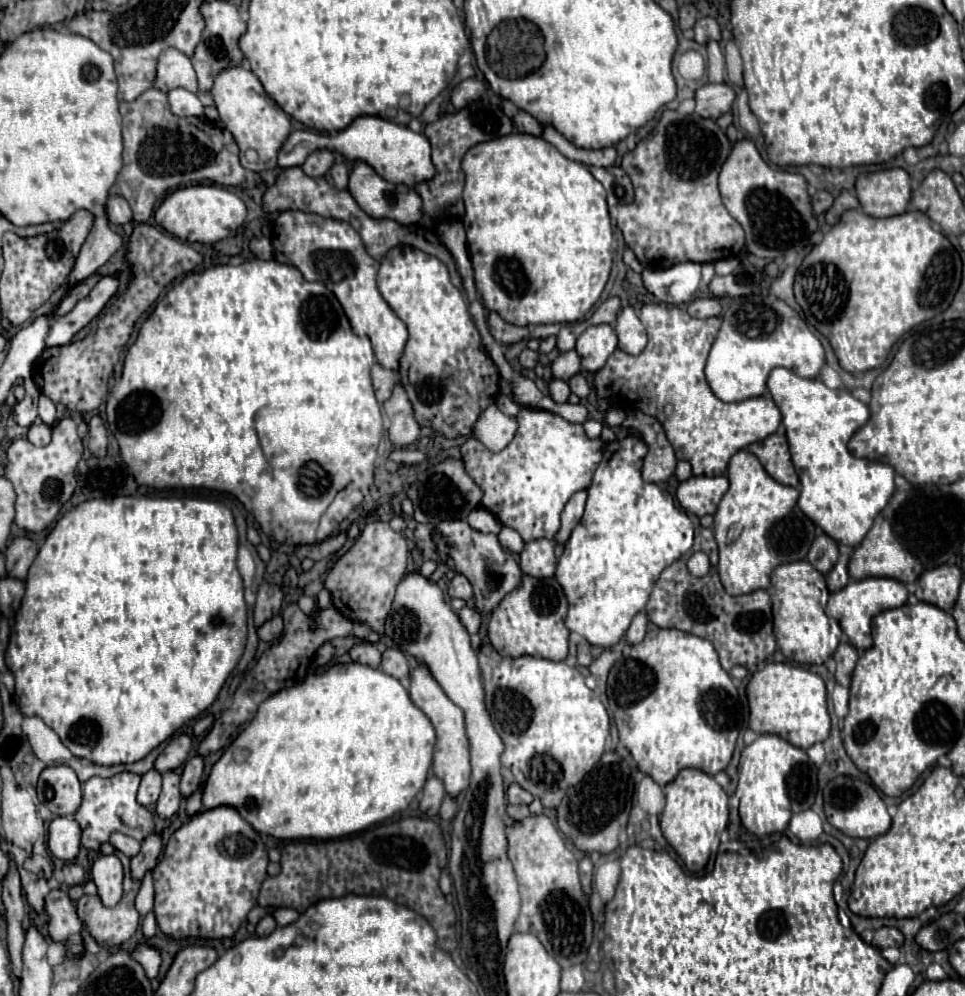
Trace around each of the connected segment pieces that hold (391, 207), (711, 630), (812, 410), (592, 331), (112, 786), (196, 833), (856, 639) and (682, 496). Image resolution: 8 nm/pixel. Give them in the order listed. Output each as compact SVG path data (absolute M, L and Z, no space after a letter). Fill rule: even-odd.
M357 161L353 171L349 173L349 185L347 191L351 191L353 199L357 201L357 205L373 219L393 219L401 225L413 225L421 219L421 199L417 195L415 189L407 187L407 185L393 185L387 183L385 179L381 179L371 165Z
M695 529L695 545L687 555L669 565L657 579L647 603L649 621L657 627L675 627L711 641L715 651L719 653L719 661L725 671L735 665L751 667L759 661L765 661L769 653L775 651L771 597L767 597L767 591L755 591L751 595L733 597L723 589L717 575L717 545L711 529ZM693 551L705 551L711 559L711 569L705 577L693 577L685 567L687 555L691 555Z
M775 367L769 373L767 391L771 393L775 405L781 411L781 423L785 427L785 435L789 441L791 459L801 481L801 495L797 501L799 509L835 541L849 547L857 547L871 529L875 515L887 505L889 497L895 491L895 473L891 467L869 459L855 459L847 451L849 437L867 423L869 407L855 399L847 389L829 389L821 383L821 379L805 379L785 367Z
M611 325L589 327L579 335L575 345L575 351L581 357L581 367L589 373L599 371L615 349L617 349L617 335Z
M125 771L111 779L91 777L89 781L83 783L83 803L75 813L75 821L79 823L79 827L83 831L81 845L85 849L99 851L99 847L109 841L111 833L123 833L137 841L143 841L149 833L155 831L155 815L147 807L143 807L135 801L139 781L141 781L141 777L137 773Z
M233 807L193 815L171 835L163 859L153 869L153 913L159 929L173 939L233 937L257 903L267 863L267 849L259 833Z
M867 577L861 581L851 581L841 591L831 593L829 603L827 603L827 615L837 619L843 633L849 637L851 645L863 651L871 647L871 629L869 629L871 619L879 611L885 611L887 607L901 607L903 603L907 603L907 597L909 593L901 581L891 579L891 577Z
M689 477L677 487L677 501L679 505L697 515L713 515L723 493L727 491L729 481L727 477Z

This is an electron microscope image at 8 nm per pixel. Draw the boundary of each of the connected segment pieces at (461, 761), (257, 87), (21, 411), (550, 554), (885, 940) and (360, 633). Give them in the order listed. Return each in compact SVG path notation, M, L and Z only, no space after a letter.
M419 663L411 671L411 685L409 685L409 697L411 701L429 717L429 721L435 727L437 743L433 753L433 771L443 779L445 789L449 795L459 795L469 787L469 775L471 775L471 763L469 763L469 739L465 733L465 717L463 711L451 703L451 699L445 695L441 685L435 681L427 665Z
M243 65L221 69L213 79L211 97L219 111L219 119L227 131L233 133L239 145L241 165L249 171L267 171L277 167L277 151L287 139L291 131L289 117L275 105L273 99L267 97L259 79L251 73L251 69Z
M29 381L25 389L25 399L13 407L13 417L19 425L29 427L37 419L37 397L39 397L39 387L33 387L33 383Z
M535 539L525 543L525 549L519 555L521 571L535 577L551 577L555 573L557 557L555 543L549 539Z
M881 927L875 931L873 945L877 949L887 949L887 947L901 947L903 945L903 935L895 927Z
M355 621L353 635L359 637L359 639L363 639L363 641L369 641L369 643L377 643L381 639L381 635L377 631L373 631L367 623L361 623L361 621Z

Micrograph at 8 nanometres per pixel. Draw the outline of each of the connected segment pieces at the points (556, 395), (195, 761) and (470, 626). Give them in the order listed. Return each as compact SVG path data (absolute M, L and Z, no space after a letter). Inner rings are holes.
M552 379L549 382L549 392L552 399L557 403L567 402L571 394L568 384L562 380Z
M195 755L185 763L183 773L181 773L181 795L183 797L189 797L199 787L203 779L203 769L205 769L205 761L201 755Z
M463 607L461 611L457 611L457 617L461 619L463 627L475 635L479 631L479 625L481 625L481 615L475 611L475 609L469 609L469 607Z

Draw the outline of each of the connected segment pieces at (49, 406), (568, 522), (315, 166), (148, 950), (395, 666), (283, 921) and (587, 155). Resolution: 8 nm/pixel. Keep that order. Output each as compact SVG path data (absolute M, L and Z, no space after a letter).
M45 395L39 397L39 417L41 417L41 421L45 425L53 425L55 423L55 403Z
M581 489L581 491L577 491L577 493L569 499L569 503L565 505L565 509L563 509L563 513L561 513L561 529L559 529L557 537L555 537L559 543L565 543L565 541L569 539L573 527L581 521L583 509L585 509L585 501L587 501L587 491Z
M313 151L307 159L305 159L305 163L301 165L303 167L303 171L307 173L307 175L311 175L311 177L323 177L325 175L325 171L331 167L331 163L335 161L335 157L333 157L333 153L331 151Z
M137 943L137 947L131 951L131 957L141 963L141 967L145 969L149 979L157 977L159 967L161 967L161 953L159 953L159 949L155 949L155 947L147 945L147 943Z
M387 649L383 653L383 661L381 661L381 669L397 679L405 679L409 677L409 663L405 659L405 655L399 649Z
M277 909L277 911L273 913L273 917L277 919L277 925L279 925L279 927L285 927L285 925L293 923L293 921L299 917L299 913L297 913L295 909Z
M553 127L543 129L543 139L555 145L565 157L579 161L579 163L591 163L597 167L611 167L615 163L615 147L605 147L605 149L581 149L569 143L561 133L557 133Z

